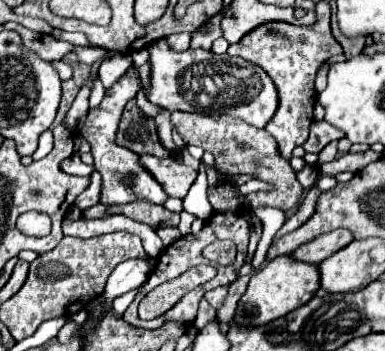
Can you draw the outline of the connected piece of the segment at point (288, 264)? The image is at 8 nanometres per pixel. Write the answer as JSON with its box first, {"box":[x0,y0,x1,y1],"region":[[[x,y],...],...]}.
{"box":[234,256,320,326],"region":[[[278,256],[270,260],[266,268],[256,272],[248,284],[248,290],[240,298],[234,314],[234,324],[238,326],[262,326],[272,320],[278,320],[292,312],[294,308],[304,306],[308,300],[314,298],[316,290],[320,288],[320,276],[318,266],[292,260],[290,256]]]}

